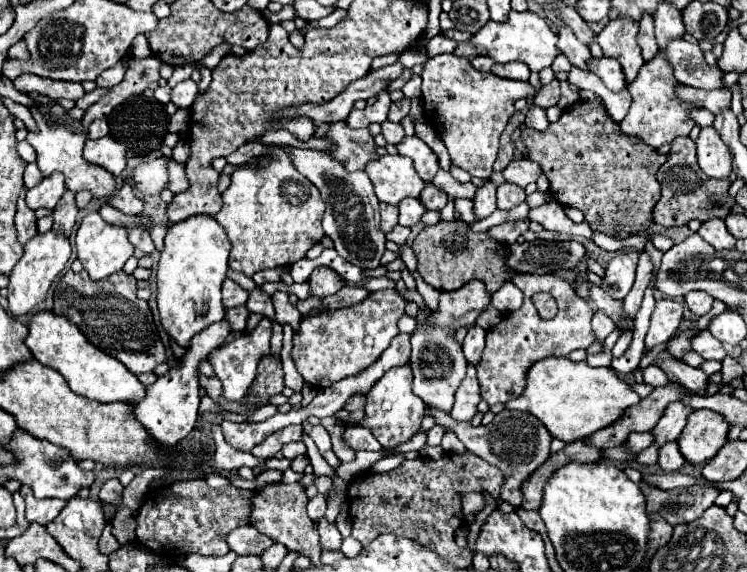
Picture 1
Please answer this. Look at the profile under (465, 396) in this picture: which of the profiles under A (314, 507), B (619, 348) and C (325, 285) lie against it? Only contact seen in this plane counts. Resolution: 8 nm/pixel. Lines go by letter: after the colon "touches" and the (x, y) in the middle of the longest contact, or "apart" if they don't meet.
A: apart
B: apart
C: apart

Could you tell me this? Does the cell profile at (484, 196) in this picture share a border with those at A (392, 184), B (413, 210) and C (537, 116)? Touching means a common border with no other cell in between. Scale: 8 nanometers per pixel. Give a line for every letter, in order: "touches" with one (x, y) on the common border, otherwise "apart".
A: apart
B: apart
C: apart

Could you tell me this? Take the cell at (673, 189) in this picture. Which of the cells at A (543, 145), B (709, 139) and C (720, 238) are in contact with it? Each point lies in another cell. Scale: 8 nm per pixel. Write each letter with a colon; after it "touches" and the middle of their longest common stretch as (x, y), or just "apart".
A: touches (660, 188)
B: touches (702, 169)
C: touches (712, 218)

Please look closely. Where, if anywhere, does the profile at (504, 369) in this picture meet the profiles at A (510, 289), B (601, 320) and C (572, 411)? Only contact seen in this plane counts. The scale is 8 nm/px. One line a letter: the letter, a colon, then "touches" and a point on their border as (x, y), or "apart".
A: touches (522, 297)
B: touches (592, 327)
C: touches (528, 372)

